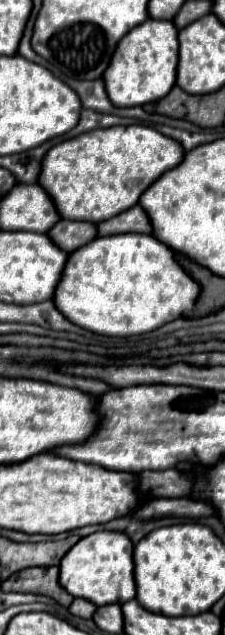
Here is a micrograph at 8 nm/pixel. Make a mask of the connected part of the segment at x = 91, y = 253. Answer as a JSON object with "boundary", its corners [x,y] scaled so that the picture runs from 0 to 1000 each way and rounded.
{"boundary":[[[640,369],[444,372],[320,397],[284,444],[249,457],[249,485],[356,517],[462,529],[613,529],[818,501],[889,466],[889,447],[773,409],[764,394]]]}

